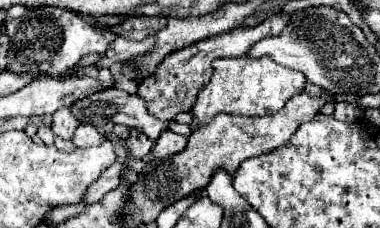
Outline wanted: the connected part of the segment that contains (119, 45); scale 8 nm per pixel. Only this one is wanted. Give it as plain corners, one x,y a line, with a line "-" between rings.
118,36
118,38
108,46
104,58
102,58
96,66
98,66
98,68
110,68
110,66
116,64
116,62
128,64
128,62
132,62
134,58
152,52
154,46
156,46
156,38
154,38
154,36
150,36
150,38
142,40
142,42
136,42
136,40
128,40
128,38

